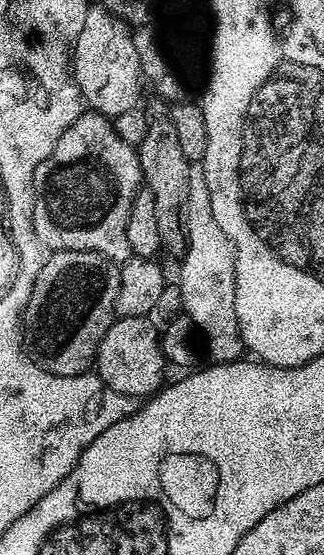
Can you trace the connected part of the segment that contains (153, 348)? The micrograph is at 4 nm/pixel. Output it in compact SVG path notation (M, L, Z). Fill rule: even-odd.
M123 315L114 318L113 324L107 329L107 333L97 350L95 371L111 389L130 397L149 397L162 386L163 380L161 378L165 375L167 364L165 354L161 352L159 327L158 324L153 324L153 321L149 317L127 317Z

